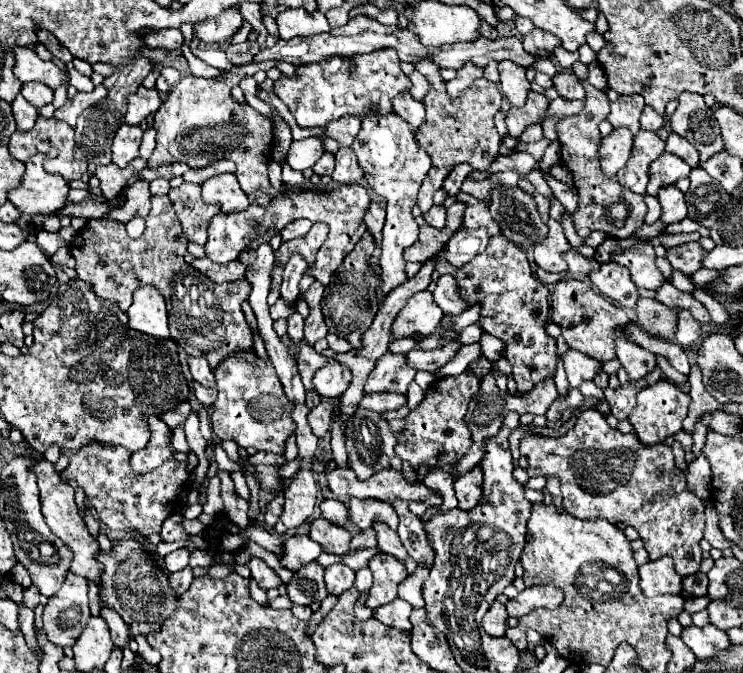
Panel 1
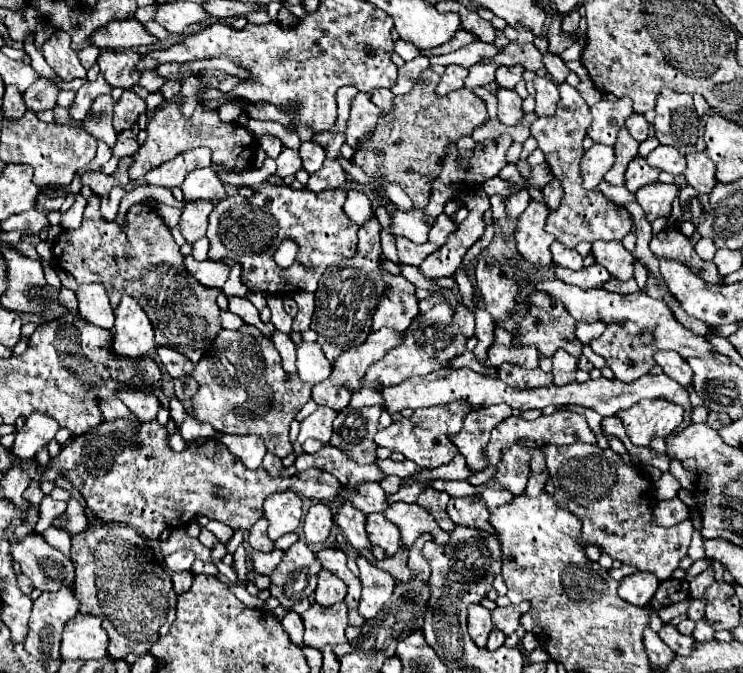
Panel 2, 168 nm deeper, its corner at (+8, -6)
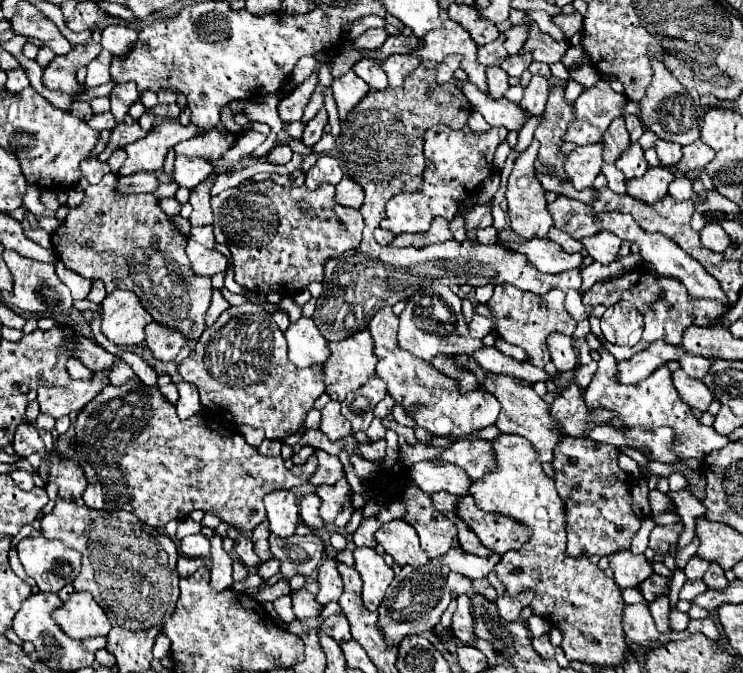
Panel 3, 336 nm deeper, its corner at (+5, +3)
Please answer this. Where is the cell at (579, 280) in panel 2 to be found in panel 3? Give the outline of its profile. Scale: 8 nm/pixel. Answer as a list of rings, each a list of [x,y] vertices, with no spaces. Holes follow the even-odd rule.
[[[531,239],[525,243],[505,243],[509,249],[515,249],[545,273],[563,273],[571,269],[581,269],[581,255],[569,255],[551,239]]]

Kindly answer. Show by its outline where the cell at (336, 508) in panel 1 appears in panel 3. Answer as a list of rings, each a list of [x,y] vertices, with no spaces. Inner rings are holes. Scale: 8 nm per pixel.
[[[313,493],[313,495],[305,495],[299,507],[301,507],[301,519],[303,519],[303,523],[305,523],[309,529],[319,531],[319,529],[325,527],[325,521],[323,521],[321,515],[319,515],[319,507],[321,507],[319,495],[315,495],[315,493]]]

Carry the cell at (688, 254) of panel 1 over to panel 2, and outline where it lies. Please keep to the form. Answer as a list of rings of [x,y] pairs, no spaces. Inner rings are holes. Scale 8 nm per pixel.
[[[664,228],[662,232],[654,234],[650,240],[650,250],[658,258],[684,262],[694,274],[700,274],[700,278],[704,278],[704,282],[708,284],[724,284],[724,278],[718,274],[716,264],[702,260],[696,254],[692,242],[678,228]]]

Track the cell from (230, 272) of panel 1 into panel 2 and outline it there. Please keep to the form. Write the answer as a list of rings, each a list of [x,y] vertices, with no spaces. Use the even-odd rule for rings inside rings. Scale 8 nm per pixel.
[[[188,256],[184,260],[186,270],[202,284],[208,288],[222,288],[224,282],[228,280],[230,274],[230,266],[226,262],[214,262],[214,260],[206,260],[206,262],[198,262],[192,256]]]

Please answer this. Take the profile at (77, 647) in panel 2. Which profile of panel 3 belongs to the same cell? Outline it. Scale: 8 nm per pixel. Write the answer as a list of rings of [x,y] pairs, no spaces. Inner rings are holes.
[[[73,593],[63,609],[55,609],[53,617],[71,639],[79,641],[89,637],[105,637],[111,629],[105,611],[95,603],[91,593]]]

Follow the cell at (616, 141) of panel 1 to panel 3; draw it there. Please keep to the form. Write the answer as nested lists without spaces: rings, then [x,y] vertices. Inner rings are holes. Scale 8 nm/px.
[[[603,143],[577,147],[567,155],[565,169],[571,175],[571,183],[575,189],[587,189],[593,185],[595,177],[601,173],[603,165]]]

